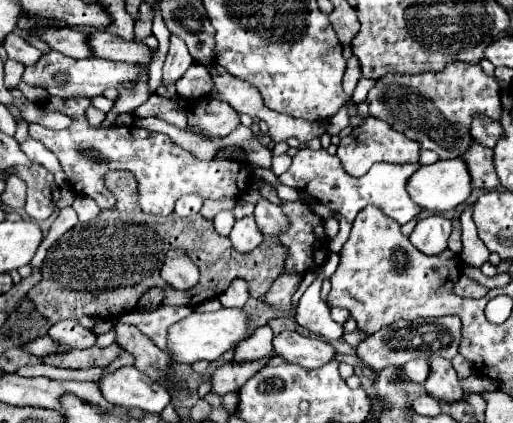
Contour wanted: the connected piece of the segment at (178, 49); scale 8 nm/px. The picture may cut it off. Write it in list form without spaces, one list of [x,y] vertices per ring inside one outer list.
[[[170,35],[170,51],[164,63],[164,85],[178,81],[190,65],[192,65],[192,57],[188,55],[186,43],[178,35]]]

